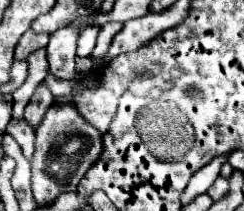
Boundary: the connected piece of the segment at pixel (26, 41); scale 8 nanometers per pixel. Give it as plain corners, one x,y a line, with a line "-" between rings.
32,29
30,31
26,31
22,37
20,37
20,43
18,43
18,47
16,47
16,57
20,57
20,59
24,59
24,57
28,57
32,51
36,51
36,49
40,49
40,47
46,47
48,45
48,39
50,39
50,35
44,35
44,33
34,33

